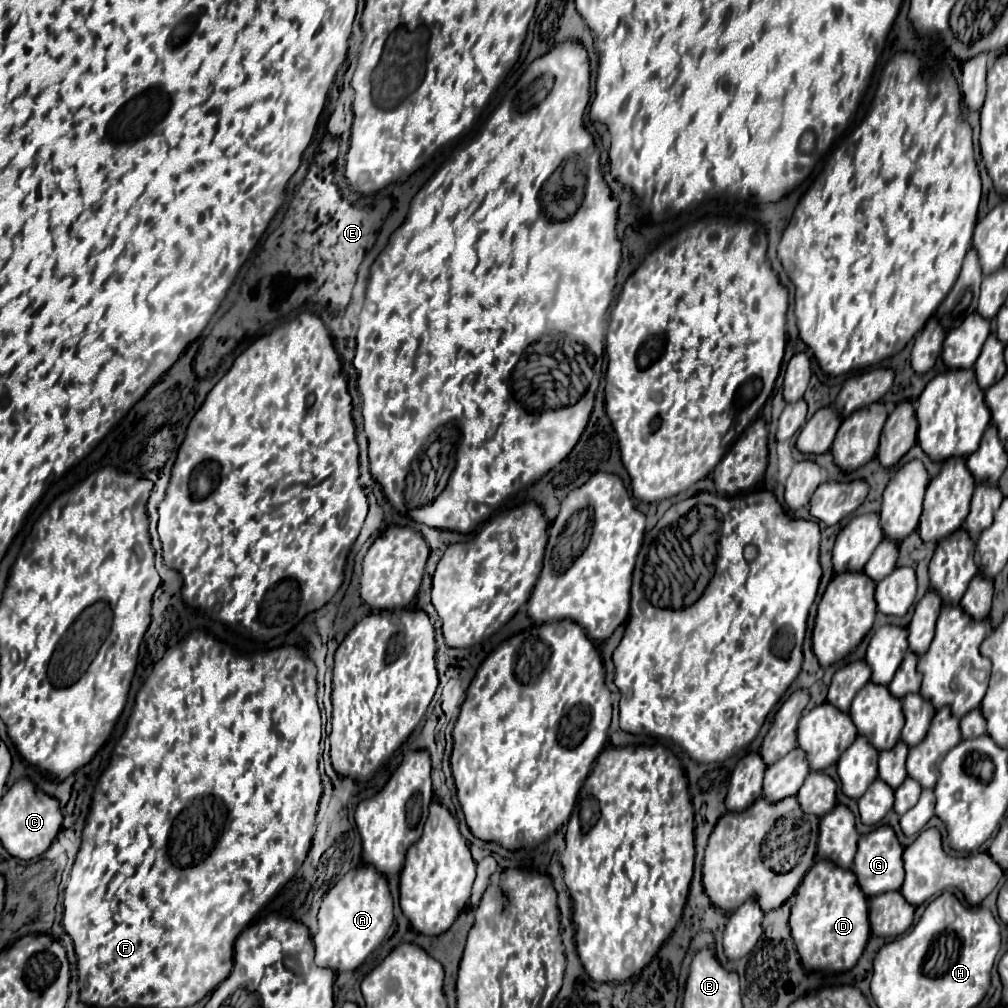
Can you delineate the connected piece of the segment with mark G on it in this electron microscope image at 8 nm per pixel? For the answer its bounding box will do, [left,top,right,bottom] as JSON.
[852,825,904,895]

